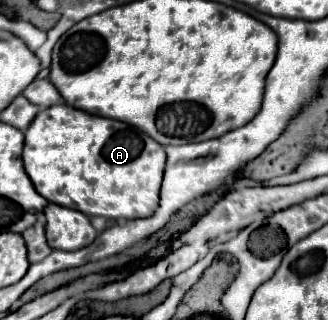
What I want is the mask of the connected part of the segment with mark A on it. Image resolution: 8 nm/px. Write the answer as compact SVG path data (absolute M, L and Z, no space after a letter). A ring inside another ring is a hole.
M68 104L50 106L42 110L34 118L34 124L30 124L30 128L26 130L22 158L36 192L40 192L48 202L80 210L86 216L104 216L110 220L148 218L158 208L158 192L166 168L164 148L150 136L124 122L104 116L92 116Z

